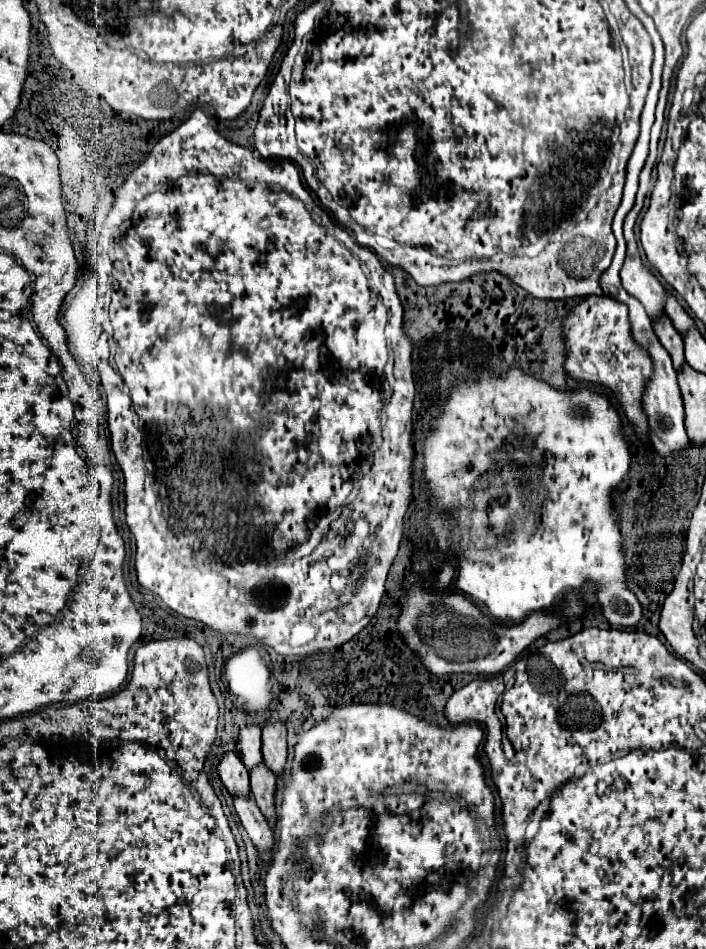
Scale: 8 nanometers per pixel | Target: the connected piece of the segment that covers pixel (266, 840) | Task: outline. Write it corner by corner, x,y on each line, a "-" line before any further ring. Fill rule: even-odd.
234,798
234,808
236,808
236,814
238,814
242,826
246,828
250,840
254,842
256,850
258,852
272,852
274,834
268,828
268,822
262,816
256,802
252,798

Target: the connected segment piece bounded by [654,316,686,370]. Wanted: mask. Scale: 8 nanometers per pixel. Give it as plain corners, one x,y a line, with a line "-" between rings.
660,318
658,324
654,324
654,332
660,340
660,344
668,350
668,354
672,356
672,362
674,362
674,368
680,370
684,366
684,340
682,336
674,330
672,322
668,322
668,318

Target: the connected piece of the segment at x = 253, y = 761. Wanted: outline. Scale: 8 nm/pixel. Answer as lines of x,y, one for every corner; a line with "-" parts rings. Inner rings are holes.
246,724
242,730
240,730
240,736
238,736
238,754
244,762
244,766
250,770
254,766
258,766
262,762
262,740
260,740
260,728
254,726
254,724

